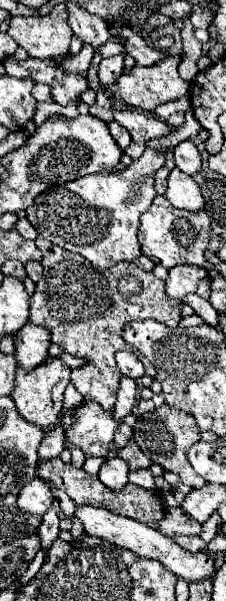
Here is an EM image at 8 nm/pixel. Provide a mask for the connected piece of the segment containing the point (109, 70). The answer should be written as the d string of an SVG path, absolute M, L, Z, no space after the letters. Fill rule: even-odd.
M122 53L102 59L102 63L98 67L98 79L100 79L100 83L110 87L122 75L122 69L124 69L124 55Z

